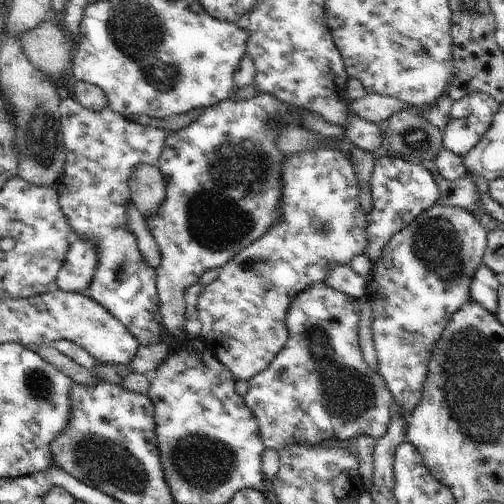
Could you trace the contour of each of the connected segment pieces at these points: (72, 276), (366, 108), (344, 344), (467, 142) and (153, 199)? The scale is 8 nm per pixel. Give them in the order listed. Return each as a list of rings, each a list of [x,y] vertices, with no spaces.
[[[72,232],[72,243],[65,254],[54,286],[66,292],[86,292],[88,286],[92,284],[98,264],[100,264],[100,252],[96,252],[96,242],[77,238]]]
[[[370,94],[362,99],[351,101],[348,106],[350,114],[356,114],[358,118],[362,118],[366,122],[382,126],[395,112],[408,110],[412,110],[412,104],[406,104],[394,97]]]
[[[316,282],[292,301],[285,321],[288,342],[268,368],[250,379],[250,388],[244,395],[244,404],[248,404],[258,420],[264,446],[279,451],[292,444],[352,445],[358,436],[380,440],[388,430],[394,400],[378,370],[372,370],[364,362],[358,336],[361,321],[359,299]]]
[[[470,92],[453,102],[443,128],[443,147],[465,156],[488,132],[500,103],[488,92]]]
[[[138,164],[128,180],[132,203],[141,213],[156,212],[166,196],[166,183],[157,165]]]

